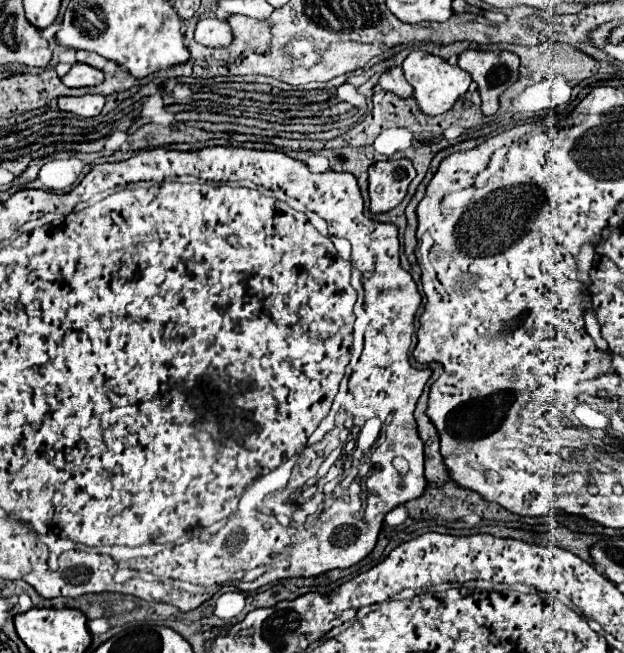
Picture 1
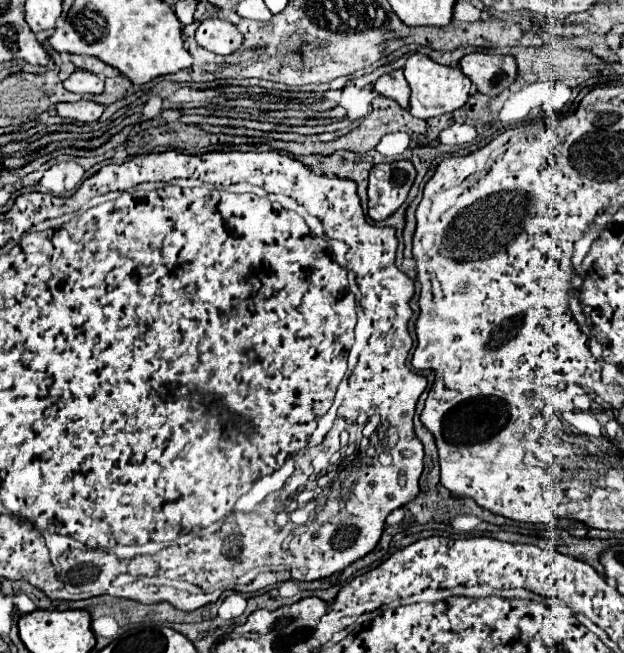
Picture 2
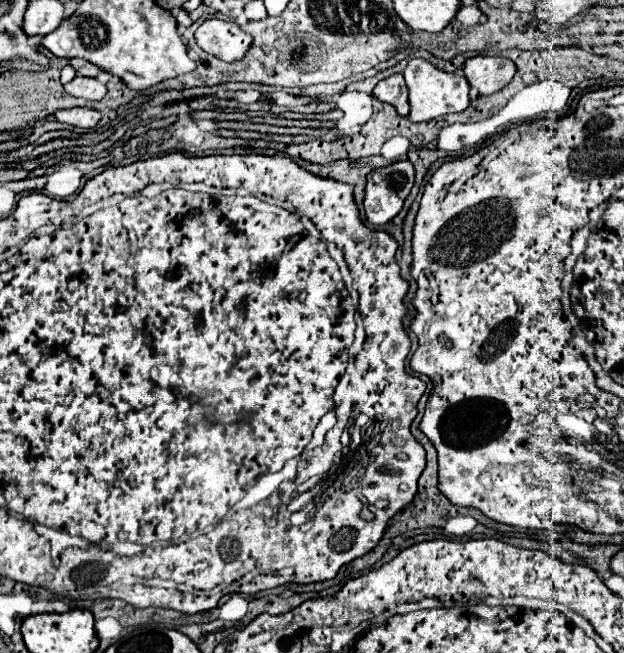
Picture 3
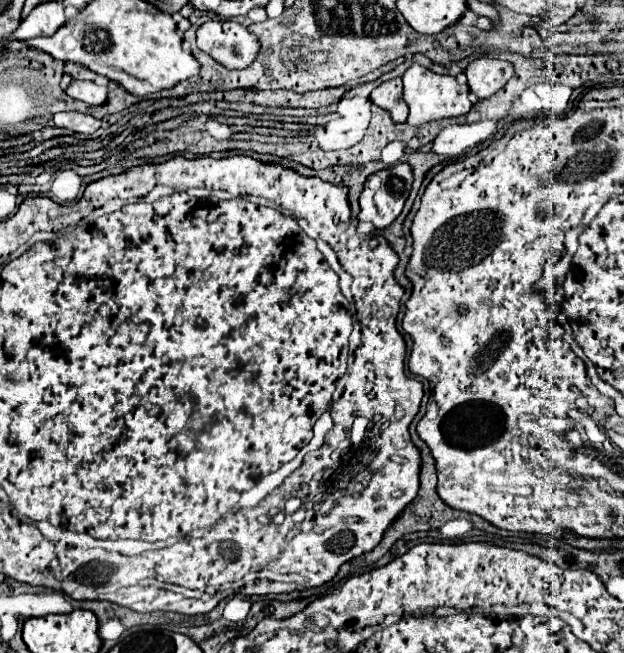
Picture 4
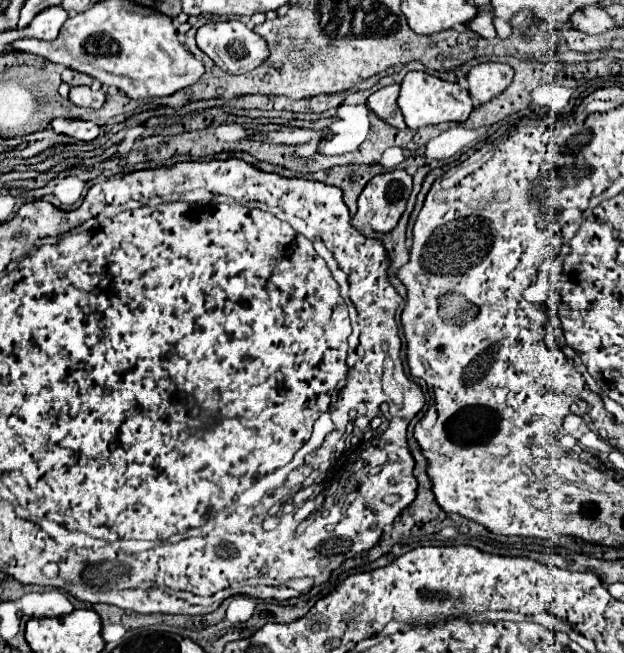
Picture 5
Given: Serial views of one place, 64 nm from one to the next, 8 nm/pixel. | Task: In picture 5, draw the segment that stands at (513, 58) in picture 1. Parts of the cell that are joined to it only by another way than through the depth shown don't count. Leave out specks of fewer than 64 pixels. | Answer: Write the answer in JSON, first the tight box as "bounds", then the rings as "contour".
{"bounds":[468,62,514,104],"contour":[[[484,62],[474,66],[468,72],[468,84],[470,84],[470,96],[476,98],[480,104],[486,104],[500,96],[514,78],[514,72],[508,64],[500,62]]]}

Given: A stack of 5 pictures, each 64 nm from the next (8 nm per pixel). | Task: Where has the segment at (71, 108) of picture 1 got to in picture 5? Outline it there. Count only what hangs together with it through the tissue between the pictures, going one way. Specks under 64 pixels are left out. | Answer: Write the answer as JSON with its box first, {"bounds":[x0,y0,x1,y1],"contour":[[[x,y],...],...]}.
{"bounds":[52,118,100,142],"contour":[[[56,118],[52,122],[52,130],[56,134],[68,134],[74,140],[80,142],[92,142],[98,138],[100,128],[94,122],[84,122],[84,120],[64,120],[64,118]]]}

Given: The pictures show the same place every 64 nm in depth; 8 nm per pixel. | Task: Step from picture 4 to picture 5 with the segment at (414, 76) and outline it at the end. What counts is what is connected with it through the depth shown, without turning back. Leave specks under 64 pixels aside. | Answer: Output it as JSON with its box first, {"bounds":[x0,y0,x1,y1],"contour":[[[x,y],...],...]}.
{"bounds":[398,72,474,130],"contour":[[[408,72],[400,86],[398,108],[402,110],[406,126],[412,130],[420,130],[424,126],[442,124],[442,122],[466,122],[470,112],[474,110],[474,104],[468,90],[460,88],[460,84],[444,82],[426,72]]]}

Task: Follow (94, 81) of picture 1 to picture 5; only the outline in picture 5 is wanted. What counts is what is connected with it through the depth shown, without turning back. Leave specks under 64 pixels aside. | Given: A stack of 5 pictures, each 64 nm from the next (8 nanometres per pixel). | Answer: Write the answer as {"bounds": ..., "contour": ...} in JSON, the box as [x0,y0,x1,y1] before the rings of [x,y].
{"bounds":[70,86,104,108],"contour":[[[76,86],[70,88],[70,102],[74,106],[82,106],[82,108],[100,108],[104,104],[104,90],[96,90],[90,86]]]}

